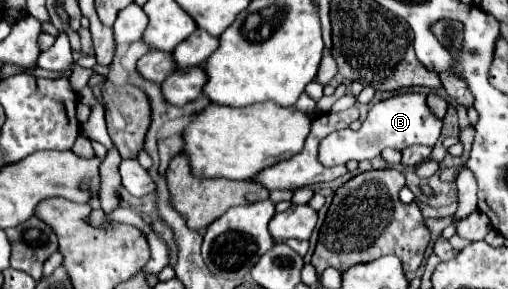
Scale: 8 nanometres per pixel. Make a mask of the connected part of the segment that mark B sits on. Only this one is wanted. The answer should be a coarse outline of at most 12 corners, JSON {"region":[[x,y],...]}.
{"region":[[424,93],[376,103],[360,131],[320,143],[324,165],[382,149],[434,147],[442,131]]}

